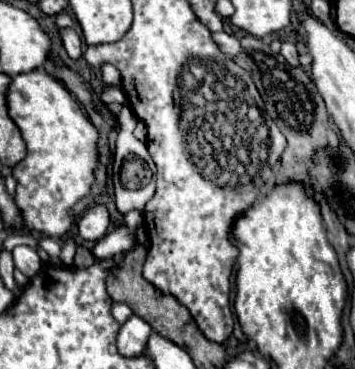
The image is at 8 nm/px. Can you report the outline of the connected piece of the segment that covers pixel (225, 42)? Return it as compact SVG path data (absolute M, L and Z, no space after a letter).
M214 32L212 34L214 42L220 46L220 50L230 56L230 58L236 58L238 52L242 52L242 46L240 46L240 40L236 36L230 36L226 32Z

